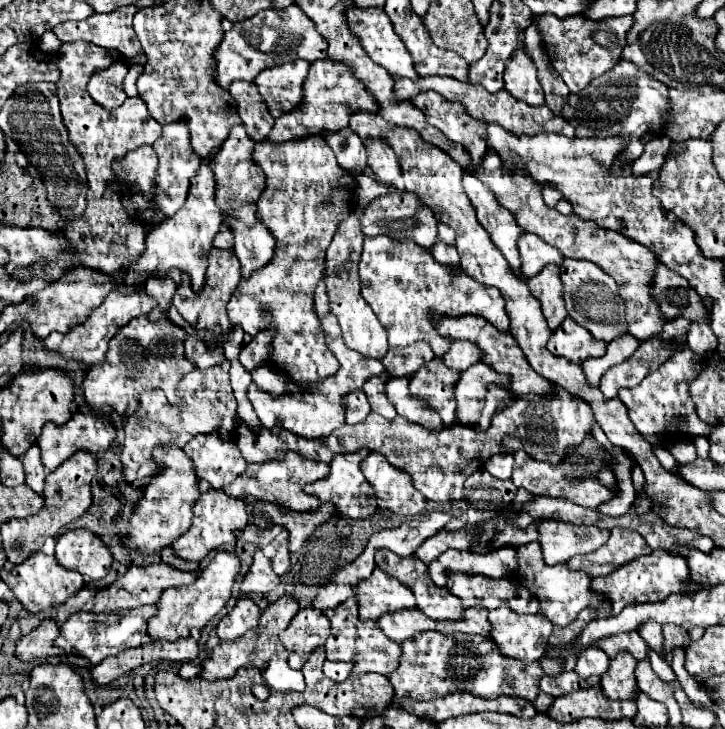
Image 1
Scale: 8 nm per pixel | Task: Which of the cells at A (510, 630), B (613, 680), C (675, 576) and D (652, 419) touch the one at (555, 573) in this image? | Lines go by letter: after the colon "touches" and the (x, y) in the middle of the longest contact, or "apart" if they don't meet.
A: touches (546, 617)
B: apart
C: touches (600, 595)
D: apart

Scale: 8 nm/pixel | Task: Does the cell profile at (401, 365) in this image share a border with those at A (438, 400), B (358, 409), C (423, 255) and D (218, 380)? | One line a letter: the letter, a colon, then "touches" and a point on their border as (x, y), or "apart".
A: touches (423, 365)
B: apart
C: touches (414, 342)
D: apart

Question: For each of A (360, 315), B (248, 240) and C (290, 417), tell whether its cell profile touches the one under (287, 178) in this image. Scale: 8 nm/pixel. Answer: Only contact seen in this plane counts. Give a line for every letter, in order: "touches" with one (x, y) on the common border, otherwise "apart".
A: touches (337, 225)
B: touches (273, 238)
C: touches (329, 350)

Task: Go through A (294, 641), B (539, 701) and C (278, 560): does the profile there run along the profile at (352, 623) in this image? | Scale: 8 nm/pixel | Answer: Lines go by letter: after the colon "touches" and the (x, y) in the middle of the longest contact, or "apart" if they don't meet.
A: touches (330, 627)
B: touches (399, 660)
C: apart

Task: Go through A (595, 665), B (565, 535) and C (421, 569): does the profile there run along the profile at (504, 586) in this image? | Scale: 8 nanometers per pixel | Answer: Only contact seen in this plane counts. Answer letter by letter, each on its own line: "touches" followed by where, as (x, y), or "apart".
A: apart
B: apart
C: touches (456, 596)

